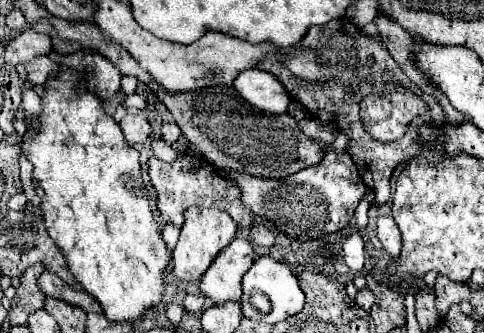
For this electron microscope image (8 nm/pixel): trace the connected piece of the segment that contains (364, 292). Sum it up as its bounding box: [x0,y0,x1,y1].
[356,286,374,312]

